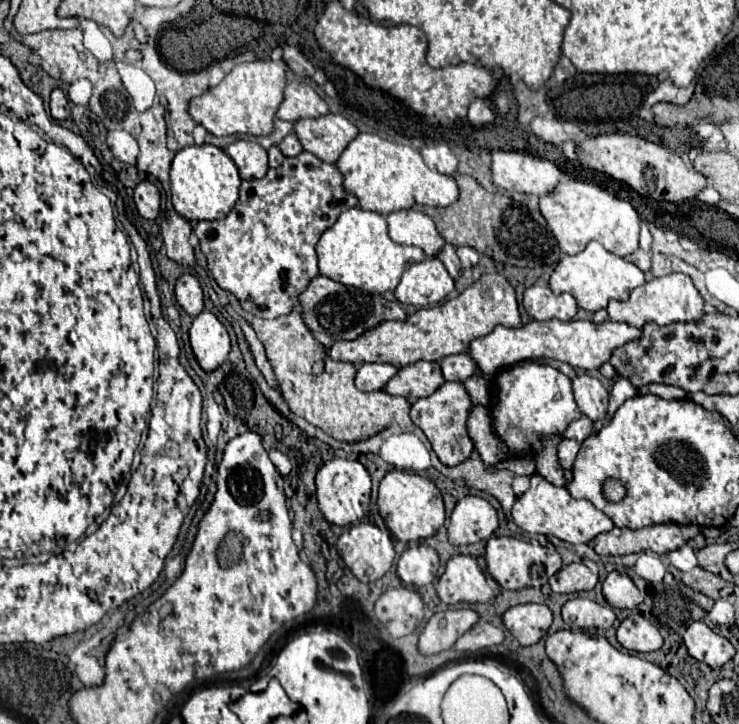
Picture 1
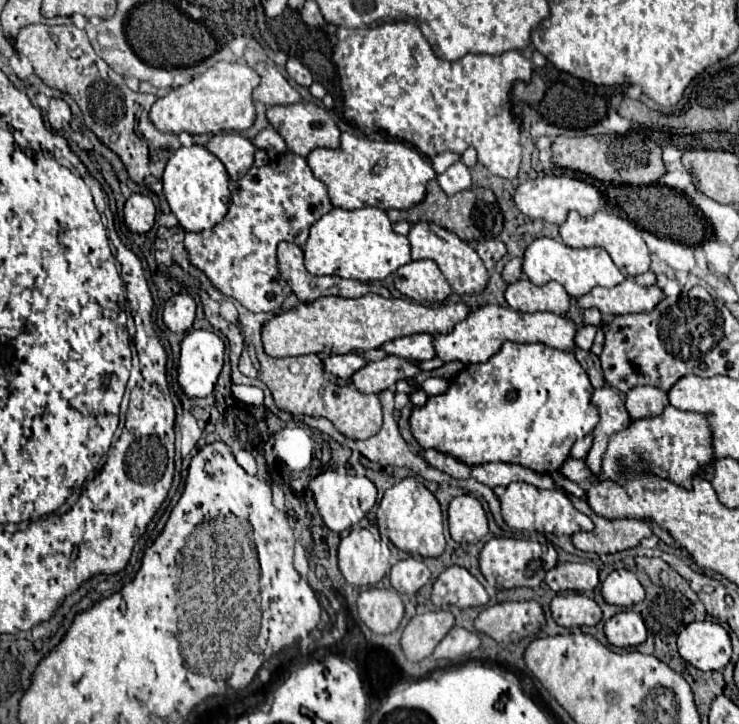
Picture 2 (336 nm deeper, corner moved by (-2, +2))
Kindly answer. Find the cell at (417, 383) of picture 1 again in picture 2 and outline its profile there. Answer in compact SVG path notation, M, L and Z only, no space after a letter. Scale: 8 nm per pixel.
M384 356L378 362L370 362L366 368L358 370L352 376L352 384L362 394L380 394L382 390L390 390L400 380L410 380L412 376L420 374L422 370L400 356Z

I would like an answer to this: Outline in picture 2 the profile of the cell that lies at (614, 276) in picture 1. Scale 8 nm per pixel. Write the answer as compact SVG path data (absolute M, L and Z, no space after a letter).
M538 238L526 248L522 270L526 272L526 276L536 286L542 286L542 284L546 284L550 280L560 282L566 288L566 292L570 296L574 296L574 298L580 298L580 296L588 294L596 286L612 288L612 286L618 286L620 282L626 280L626 276L616 268L616 264L612 262L610 254L604 248L594 246L594 248L576 250L576 248L564 246L562 242L552 240L552 238Z

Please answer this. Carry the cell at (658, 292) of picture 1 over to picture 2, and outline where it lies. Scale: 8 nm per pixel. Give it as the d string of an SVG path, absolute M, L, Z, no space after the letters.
M626 278L614 288L596 286L586 296L578 298L582 308L598 308L602 314L612 316L652 312L660 300L664 300L664 292L656 284L644 288L636 284L634 278Z

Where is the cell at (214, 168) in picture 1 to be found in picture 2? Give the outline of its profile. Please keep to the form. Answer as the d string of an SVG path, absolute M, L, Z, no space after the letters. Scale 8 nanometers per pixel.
M192 144L192 146L180 146L168 160L164 176L162 176L162 186L164 186L164 196L170 204L170 210L174 216L180 220L180 226L186 232L200 232L214 228L218 224L230 206L230 176L224 168L224 164L204 146Z

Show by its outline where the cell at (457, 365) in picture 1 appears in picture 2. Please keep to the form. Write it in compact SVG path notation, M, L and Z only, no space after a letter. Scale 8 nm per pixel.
M414 334L414 336L404 336L398 340L392 340L386 344L386 354L394 354L406 360L422 362L422 360L432 360L436 356L434 352L434 336L430 334Z

